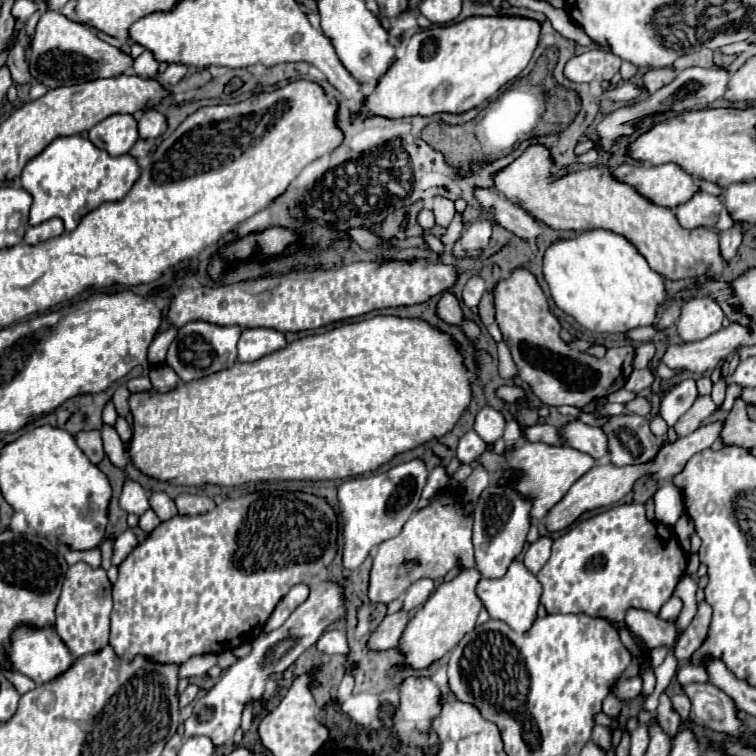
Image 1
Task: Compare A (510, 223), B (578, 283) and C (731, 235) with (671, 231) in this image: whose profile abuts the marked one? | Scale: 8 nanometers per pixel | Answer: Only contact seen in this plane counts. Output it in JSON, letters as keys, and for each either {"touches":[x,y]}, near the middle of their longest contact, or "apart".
{"A":{"touches":[518,203]},"B":{"touches":[627,240]},"C":{"touches":[720,248]}}

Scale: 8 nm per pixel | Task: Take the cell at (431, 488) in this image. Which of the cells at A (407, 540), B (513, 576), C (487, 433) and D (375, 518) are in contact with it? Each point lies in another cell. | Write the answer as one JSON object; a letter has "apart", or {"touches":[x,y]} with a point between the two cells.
{"A":{"touches":[429,503]},"B":"apart","C":"apart","D":{"touches":[421,491]}}

